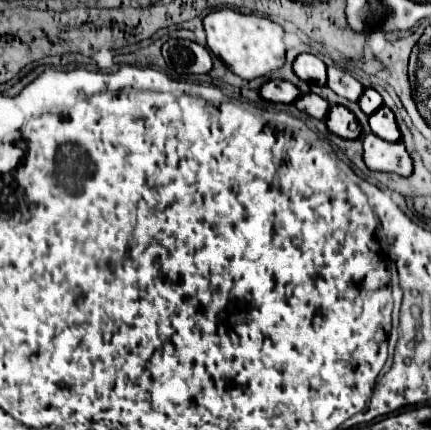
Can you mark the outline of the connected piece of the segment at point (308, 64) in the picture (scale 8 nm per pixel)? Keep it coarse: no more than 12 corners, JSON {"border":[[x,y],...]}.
{"border":[[303,53],[293,61],[299,79],[325,85],[325,63]]}

